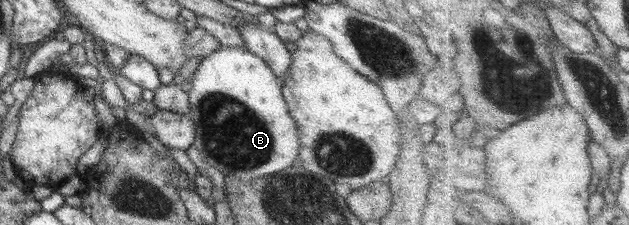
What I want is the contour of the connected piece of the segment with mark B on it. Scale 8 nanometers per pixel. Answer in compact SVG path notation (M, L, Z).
M221 46L217 52L204 58L186 90L190 102L190 118L194 122L196 133L193 147L200 152L203 161L244 183L283 172L294 165L300 154L300 137L298 126L282 97L282 88L281 78L274 74L264 60L246 48Z

